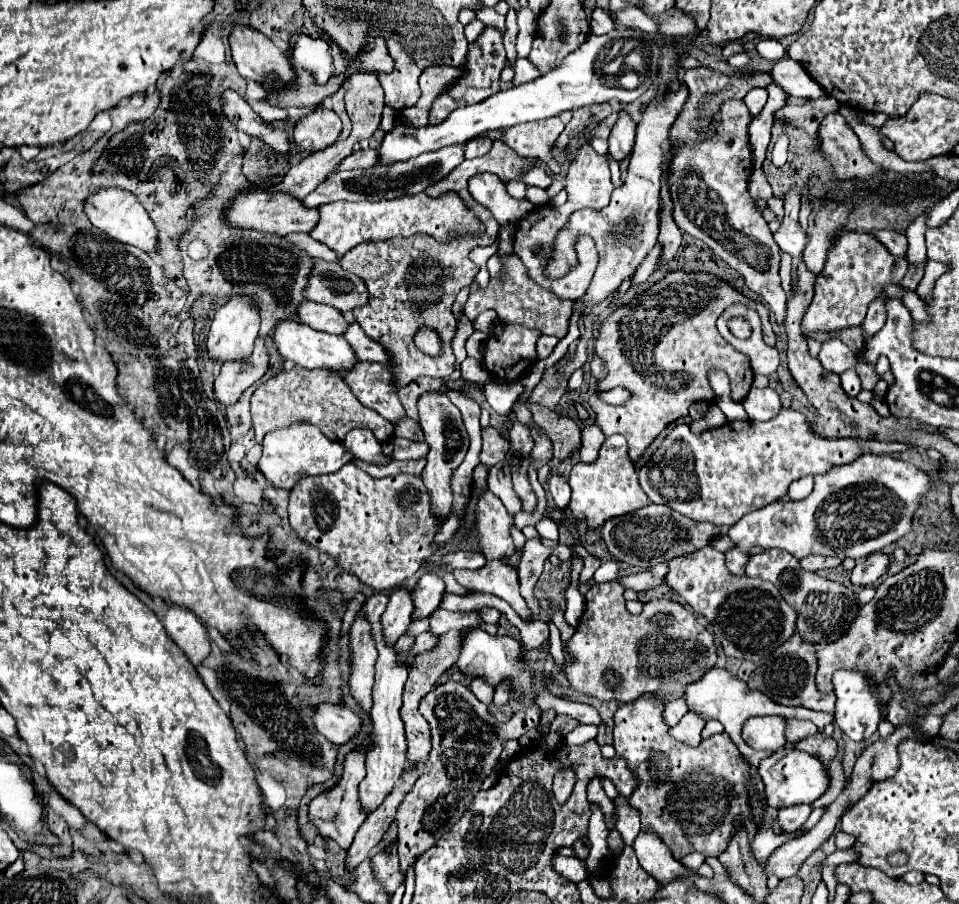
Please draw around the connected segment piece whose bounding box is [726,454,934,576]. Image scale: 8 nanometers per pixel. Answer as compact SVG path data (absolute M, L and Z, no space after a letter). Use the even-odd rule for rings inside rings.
M862 454L850 464L830 468L822 476L814 476L814 490L798 502L772 502L742 516L728 536L734 546L726 552L726 568L730 574L742 576L750 548L782 548L796 560L810 554L838 556L840 560L860 560L886 546L898 542L912 530L914 512L932 490L932 478L892 456Z

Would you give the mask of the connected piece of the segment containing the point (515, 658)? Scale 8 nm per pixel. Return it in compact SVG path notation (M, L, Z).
M468 628L460 636L460 656L456 660L456 668L466 676L482 676L488 684L494 688L502 684L506 678L512 678L512 690L510 696L516 702L524 702L524 696L532 696L532 672L526 668L526 656L522 654L522 644L520 640L510 636L492 636L482 628Z

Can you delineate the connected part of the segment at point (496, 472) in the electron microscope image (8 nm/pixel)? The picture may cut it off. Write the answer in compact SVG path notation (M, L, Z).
M507 462L496 464L489 471L487 486L492 493L502 500L502 504L508 508L510 514L518 514L522 510L522 500L516 496L514 491L511 467L508 466Z

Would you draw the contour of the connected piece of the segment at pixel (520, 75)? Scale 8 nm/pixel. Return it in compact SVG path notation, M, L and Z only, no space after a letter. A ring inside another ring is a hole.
M518 58L516 64L514 64L512 84L518 86L518 84L524 84L524 82L530 82L530 80L536 80L536 78L538 78L538 70L532 66L532 62L528 58Z

